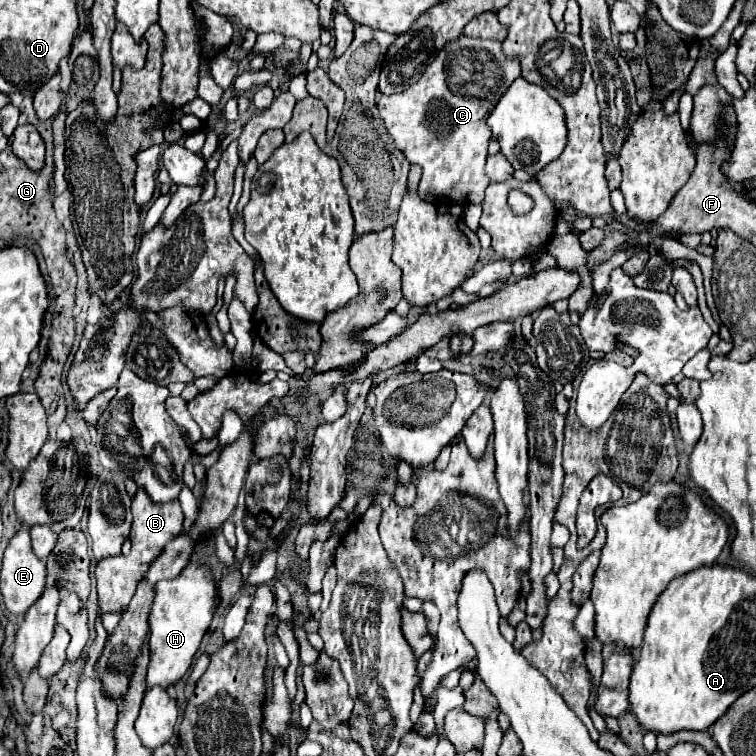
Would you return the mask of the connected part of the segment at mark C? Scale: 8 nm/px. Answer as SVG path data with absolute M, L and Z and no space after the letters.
M459 37L447 43L435 57L435 61L425 69L423 77L411 85L403 93L383 95L377 103L379 115L385 121L385 127L409 163L421 165L423 177L419 183L419 195L427 203L433 205L481 205L485 197L485 187L489 179L485 175L485 159L487 159L487 145L491 139L491 131L487 127L487 117L493 111L497 99L501 99L503 91L521 75L519 63L509 61L503 51L501 43L487 41L487 39L471 39Z

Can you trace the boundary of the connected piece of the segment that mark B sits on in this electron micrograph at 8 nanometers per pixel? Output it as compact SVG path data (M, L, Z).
M137 489L133 497L133 525L131 525L131 553L127 557L105 557L95 567L97 577L97 595L99 595L99 611L101 613L123 613L129 601L135 595L137 583L145 577L153 559L165 549L165 545L183 533L183 511L177 501L171 503L153 503L145 491Z

